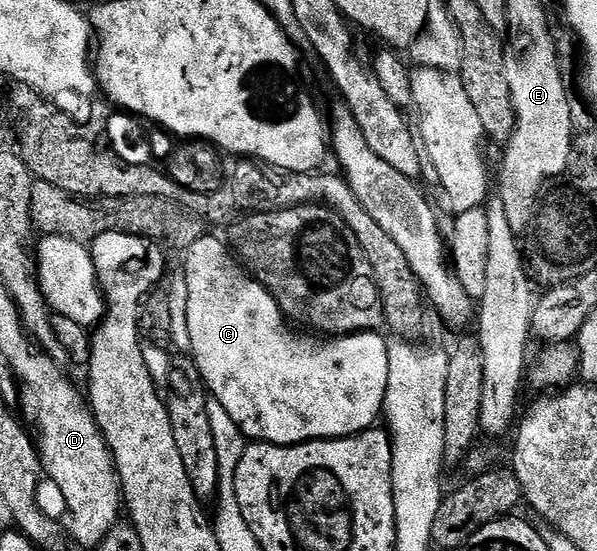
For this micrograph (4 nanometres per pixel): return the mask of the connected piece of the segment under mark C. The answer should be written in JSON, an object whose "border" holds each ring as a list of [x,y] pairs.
{"border":[[[206,233],[183,252],[186,321],[190,325],[192,346],[190,358],[202,373],[209,396],[217,399],[222,409],[234,417],[234,425],[238,425],[249,440],[279,447],[309,443],[312,439],[342,439],[369,430],[384,410],[390,377],[389,340],[376,331],[317,337],[293,329],[272,294],[244,270],[229,244],[220,239]]]}

